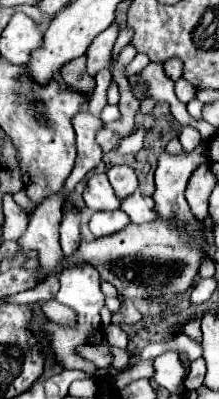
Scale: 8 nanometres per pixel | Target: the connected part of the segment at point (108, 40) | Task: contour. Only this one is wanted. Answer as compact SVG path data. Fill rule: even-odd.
M111 24L105 32L101 32L87 50L87 72L95 76L99 70L103 70L109 64L111 48L119 36L119 26Z

